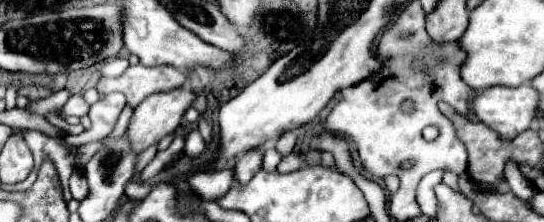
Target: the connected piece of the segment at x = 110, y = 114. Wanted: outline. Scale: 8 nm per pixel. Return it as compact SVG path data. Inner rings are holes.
M107 94L103 100L95 102L89 110L89 118L91 118L93 126L87 132L81 132L79 136L67 136L65 142L69 146L83 146L87 142L95 142L95 140L105 138L113 130L123 106L125 106L125 96Z

